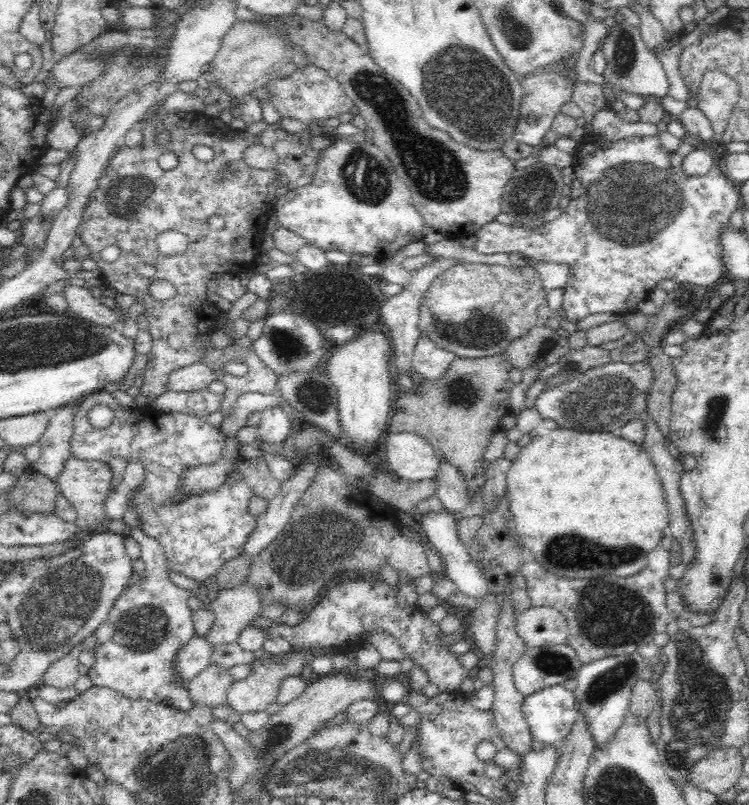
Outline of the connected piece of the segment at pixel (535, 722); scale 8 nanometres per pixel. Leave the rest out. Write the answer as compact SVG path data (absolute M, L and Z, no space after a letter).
M560 684L525 697L521 709L533 740L548 747L559 745L579 714L574 702L572 690Z

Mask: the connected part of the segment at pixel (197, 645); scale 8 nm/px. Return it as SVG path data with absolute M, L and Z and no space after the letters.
M193 637L177 655L177 674L183 684L189 684L194 676L198 676L211 664L213 647L204 637Z

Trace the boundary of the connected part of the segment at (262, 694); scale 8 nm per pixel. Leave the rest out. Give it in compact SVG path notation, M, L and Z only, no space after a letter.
M310 650L292 651L286 656L278 657L268 657L262 654L261 658L255 659L249 664L252 668L250 676L244 678L244 680L234 681L232 686L230 686L227 693L227 702L238 713L264 711L268 704L276 702L283 679L300 675L304 666L311 664L313 658L314 656Z

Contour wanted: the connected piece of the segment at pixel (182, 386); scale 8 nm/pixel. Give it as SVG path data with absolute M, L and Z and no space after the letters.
M200 361L172 372L168 376L168 390L196 392L196 390L208 389L208 386L216 380L220 381L220 371Z

